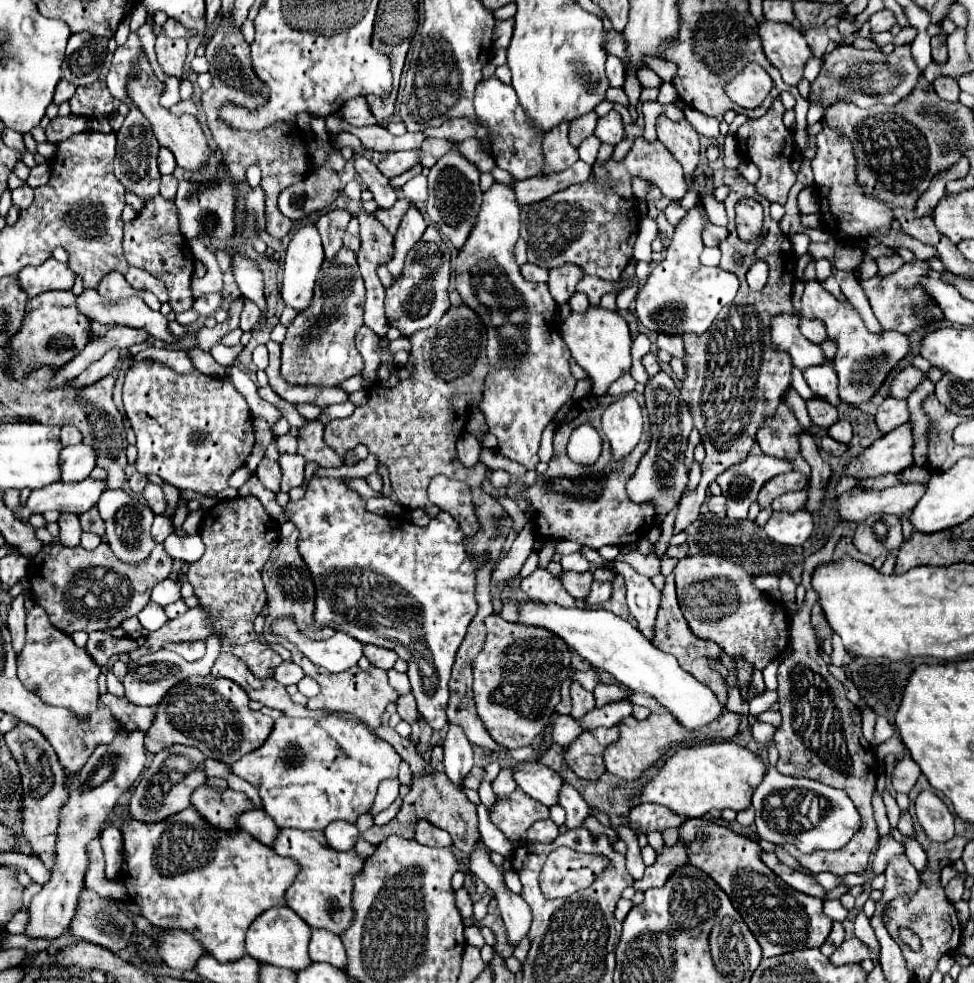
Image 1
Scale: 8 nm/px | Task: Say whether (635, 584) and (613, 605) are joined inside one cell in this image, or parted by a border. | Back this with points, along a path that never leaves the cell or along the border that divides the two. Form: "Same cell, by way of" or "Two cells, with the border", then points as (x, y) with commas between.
Two cells, with the border (617, 572), (619, 572), (624, 577), (626, 586), (626, 603), (629, 606), (629, 611), (637, 620), (638, 626)

